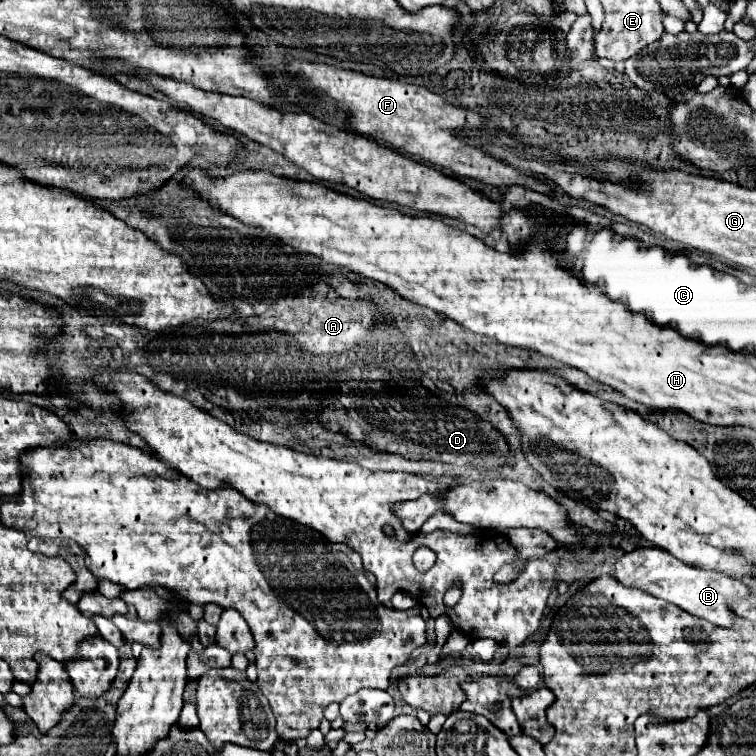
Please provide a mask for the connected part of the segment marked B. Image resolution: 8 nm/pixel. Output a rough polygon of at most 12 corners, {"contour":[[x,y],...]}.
{"contour":[[637,548],[613,578],[715,626],[731,626],[741,580],[661,548]]}

